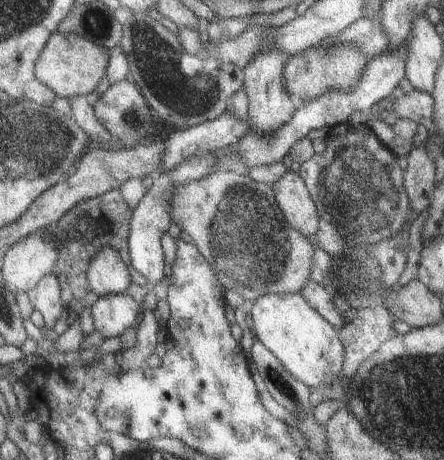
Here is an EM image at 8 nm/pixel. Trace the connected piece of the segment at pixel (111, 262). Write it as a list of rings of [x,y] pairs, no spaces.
[[[109,245],[99,251],[91,261],[88,275],[91,289],[99,295],[99,298],[129,293],[133,286],[127,262],[122,259],[119,250]]]

